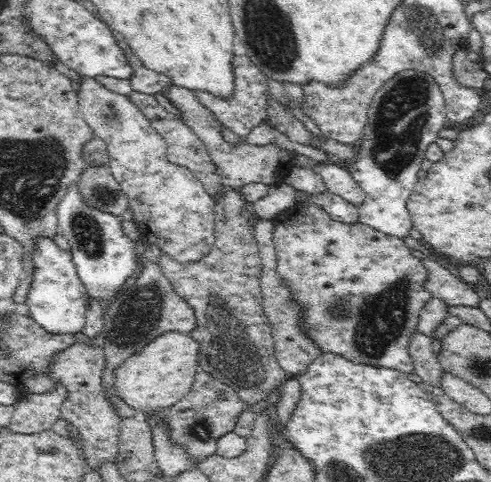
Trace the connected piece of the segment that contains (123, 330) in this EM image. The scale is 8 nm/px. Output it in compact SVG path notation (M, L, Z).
M147 264L147 268L139 274L137 282L131 286L131 280L127 280L125 285L113 298L113 304L109 306L107 314L104 314L105 325L101 337L105 339L104 356L105 370L103 370L103 381L106 398L116 409L120 417L138 416L136 410L127 406L120 400L119 395L113 392L116 369L131 355L145 348L154 338L169 331L190 334L196 329L196 313L185 303L181 296L176 294L174 286L169 284L170 280L163 274L162 268L155 264Z

